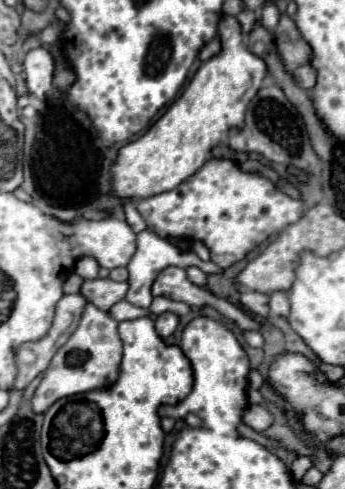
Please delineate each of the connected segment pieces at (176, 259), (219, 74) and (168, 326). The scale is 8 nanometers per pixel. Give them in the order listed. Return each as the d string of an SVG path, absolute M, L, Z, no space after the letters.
M144 230L138 234L138 248L128 264L128 272L130 272L130 278L128 278L128 292L126 292L126 302L134 304L134 306L150 306L152 302L152 294L150 294L150 284L154 282L154 278L168 266L178 266L178 268L188 268L188 266L198 266L200 270L204 270L206 274L210 272L220 272L222 268L218 268L214 262L202 262L192 250L180 250L178 246L170 244L166 238L160 238L156 232L152 230Z
M222 16L220 24L218 24L218 34L220 34L222 50L216 56L212 56L210 60L202 62L202 66L198 68L196 76L190 80L190 84L186 86L182 96L162 114L162 118L158 118L150 126L150 130L144 136L136 138L134 142L128 142L124 148L120 148L118 158L112 166L114 192L118 198L130 198L130 196L146 198L146 196L154 196L158 192L168 192L170 188L176 188L178 184L182 184L184 180L194 176L198 172L198 168L204 166L204 162L210 156L210 150L222 142L224 132L244 128L246 108L248 108L250 100L262 88L262 82L268 76L268 68L260 56L252 54L248 50L248 46L244 46L242 30L234 16Z
M164 312L164 314L160 314L160 316L156 318L156 332L158 332L158 336L164 338L164 340L174 334L176 326L178 326L178 316L172 314L172 312Z

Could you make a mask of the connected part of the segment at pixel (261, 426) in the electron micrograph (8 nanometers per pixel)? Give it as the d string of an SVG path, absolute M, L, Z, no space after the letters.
M248 406L244 410L244 418L242 420L244 420L244 424L248 424L250 428L254 428L258 432L264 432L274 424L272 412L268 408L264 408L264 406Z

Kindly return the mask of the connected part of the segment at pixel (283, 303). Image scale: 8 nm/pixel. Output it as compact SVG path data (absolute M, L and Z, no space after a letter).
M286 292L270 294L270 312L272 312L272 316L280 316L280 318L290 316L290 302L288 302Z

